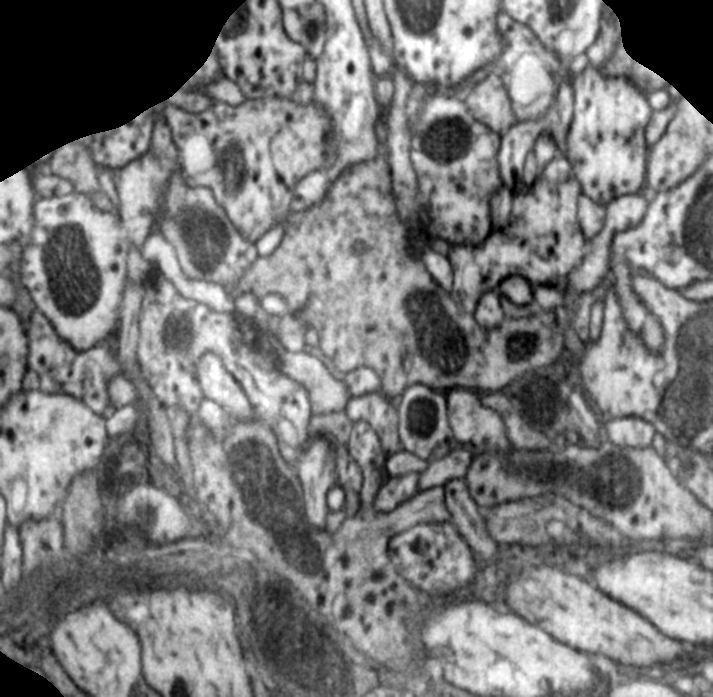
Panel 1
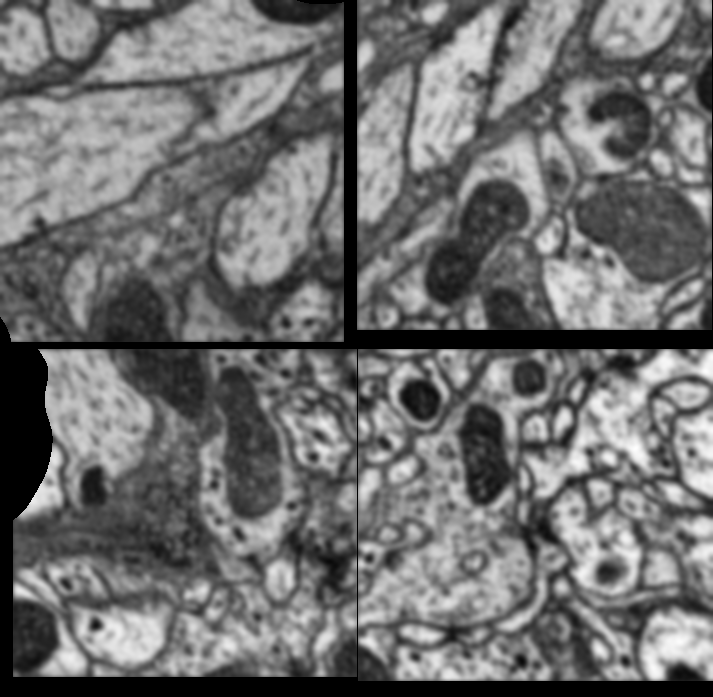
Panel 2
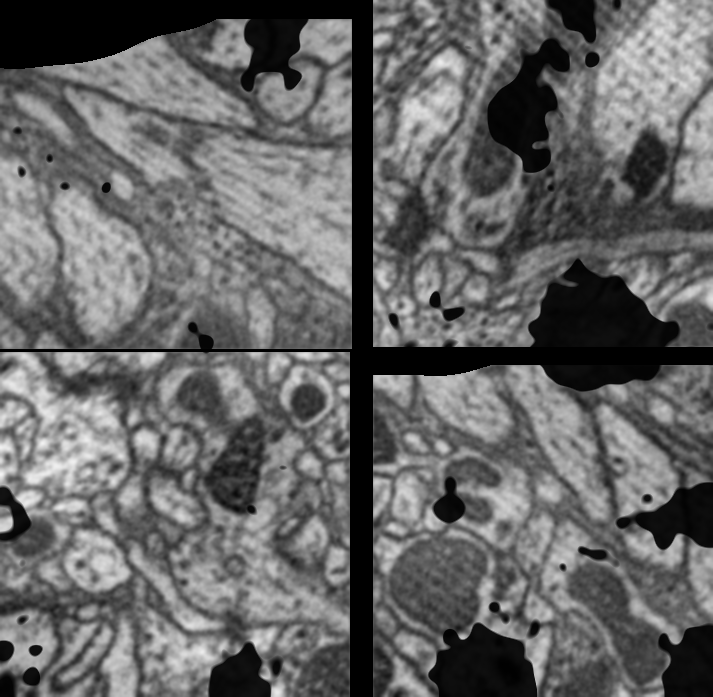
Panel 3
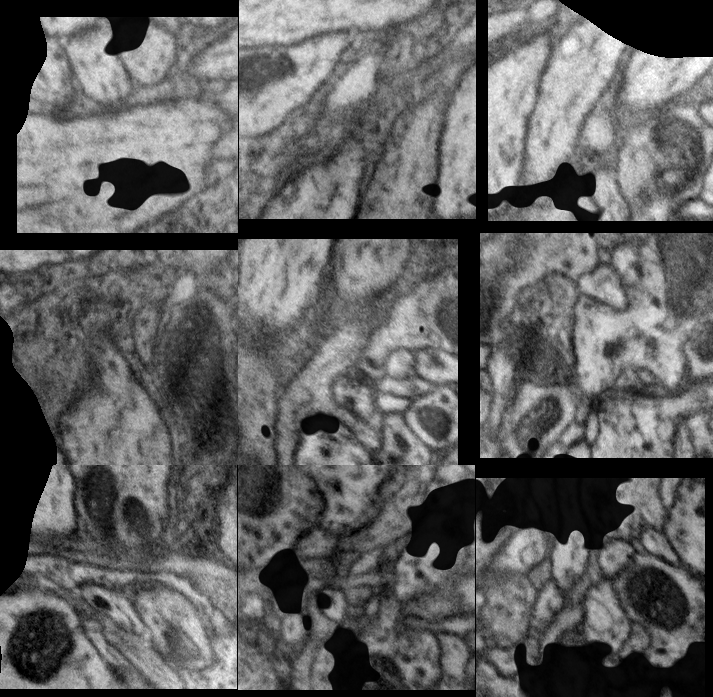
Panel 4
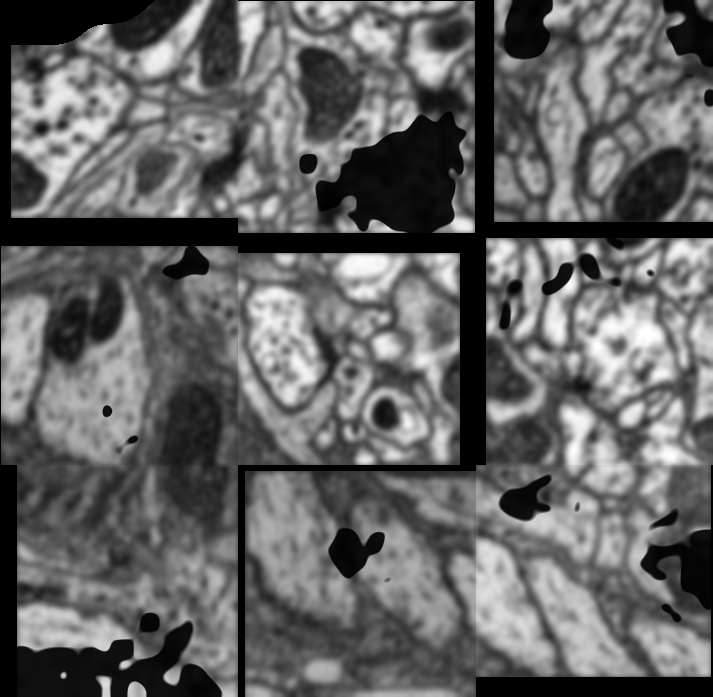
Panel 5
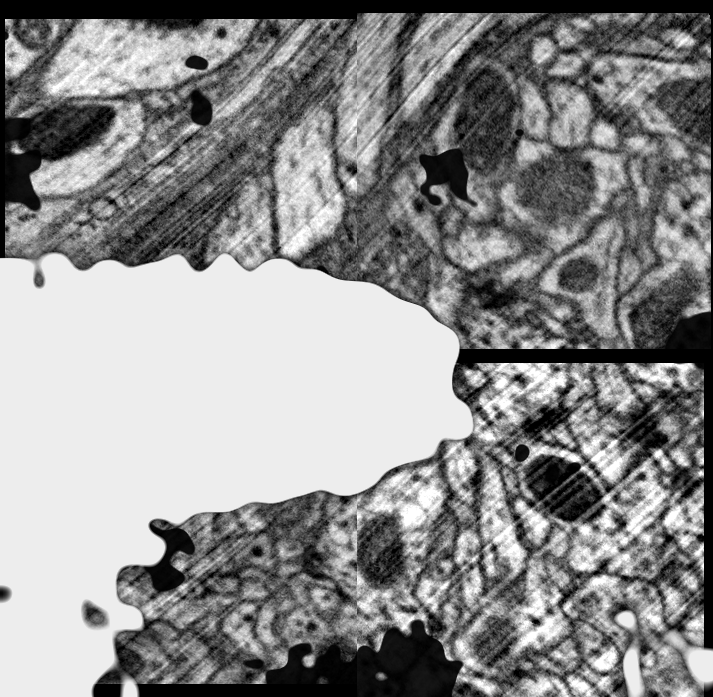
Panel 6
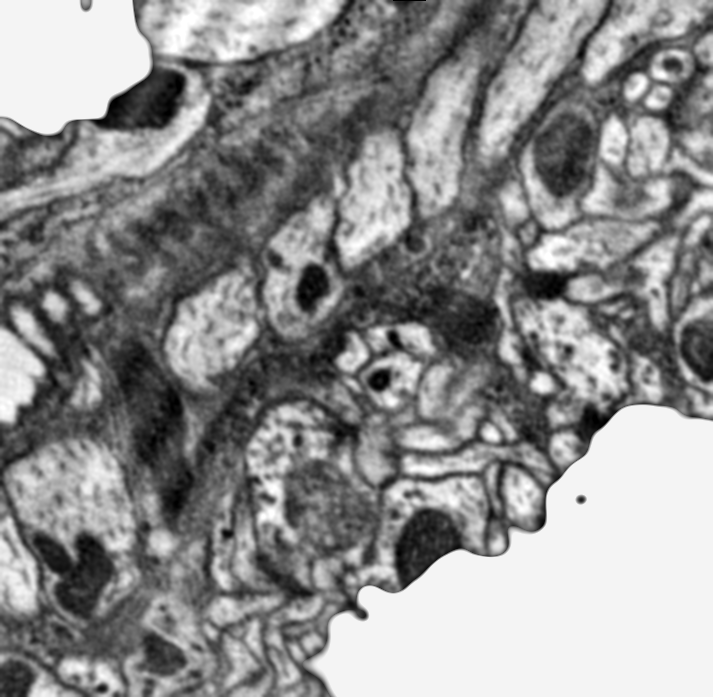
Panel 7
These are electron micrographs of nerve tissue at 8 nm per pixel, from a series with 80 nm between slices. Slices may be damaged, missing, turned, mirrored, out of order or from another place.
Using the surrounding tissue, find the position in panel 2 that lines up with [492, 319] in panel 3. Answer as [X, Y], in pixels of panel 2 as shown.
[213, 626]

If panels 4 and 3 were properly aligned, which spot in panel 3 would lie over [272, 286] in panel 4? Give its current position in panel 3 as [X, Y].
[109, 324]

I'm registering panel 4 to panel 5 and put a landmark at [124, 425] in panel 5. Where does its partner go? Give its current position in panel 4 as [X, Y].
[147, 441]

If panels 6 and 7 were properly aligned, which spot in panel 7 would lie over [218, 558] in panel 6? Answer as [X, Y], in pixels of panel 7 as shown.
[257, 556]

